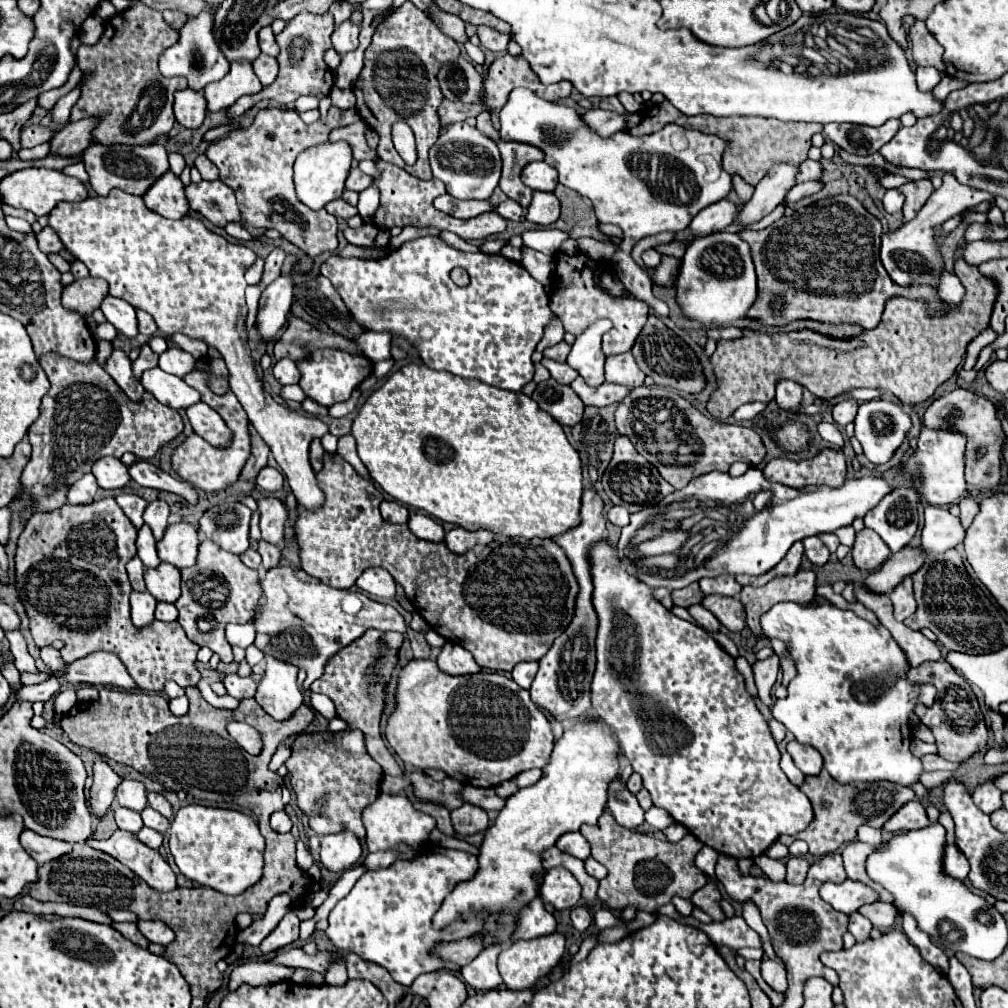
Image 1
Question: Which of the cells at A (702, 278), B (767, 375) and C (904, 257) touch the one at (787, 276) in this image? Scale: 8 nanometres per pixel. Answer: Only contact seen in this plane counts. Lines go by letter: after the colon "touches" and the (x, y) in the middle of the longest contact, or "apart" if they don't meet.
A: touches (754, 268)
B: touches (884, 307)
C: touches (888, 273)

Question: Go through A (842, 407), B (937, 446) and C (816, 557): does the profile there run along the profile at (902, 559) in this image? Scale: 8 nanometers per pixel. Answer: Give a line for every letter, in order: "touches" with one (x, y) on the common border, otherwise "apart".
A: apart
B: touches (899, 550)
C: apart

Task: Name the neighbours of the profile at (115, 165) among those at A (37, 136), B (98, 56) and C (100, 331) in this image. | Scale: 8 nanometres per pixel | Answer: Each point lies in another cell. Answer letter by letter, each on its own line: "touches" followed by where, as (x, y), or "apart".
A: apart
B: touches (124, 144)
C: apart

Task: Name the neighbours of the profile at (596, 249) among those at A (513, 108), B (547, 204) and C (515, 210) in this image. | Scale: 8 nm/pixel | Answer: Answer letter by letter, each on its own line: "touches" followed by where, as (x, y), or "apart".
A: touches (614, 254)
B: apart
C: apart

